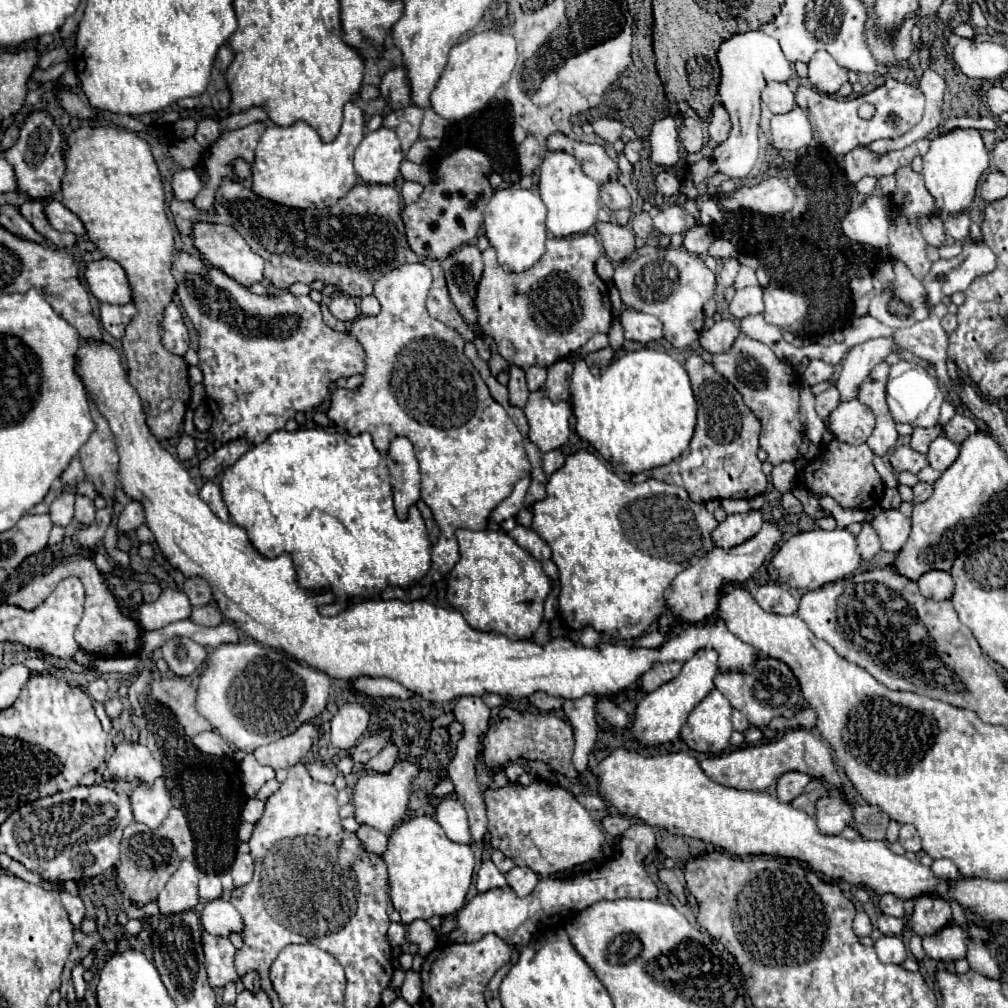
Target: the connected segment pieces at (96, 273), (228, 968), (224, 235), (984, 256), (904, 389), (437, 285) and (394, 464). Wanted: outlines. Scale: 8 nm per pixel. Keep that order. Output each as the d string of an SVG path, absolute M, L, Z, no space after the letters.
M102 258L86 264L84 278L88 290L100 300L108 304L128 304L132 302L132 290L126 282L126 272L114 260Z
M202 932L202 948L204 966L208 970L208 982L212 988L224 988L230 980L240 978L234 970L236 948L226 936L212 936L208 932Z
M196 222L192 226L192 242L194 242L194 248L204 256L206 262L210 262L214 268L220 268L224 274L228 274L242 286L250 286L262 280L264 260L260 260L260 256L256 256L256 252L252 252L248 244L244 244L244 238L234 228L228 228L224 224Z
M966 240L962 252L950 260L938 260L922 280L928 290L928 304L936 306L944 296L964 292L978 276L984 276L996 268L996 256L986 242Z
M900 360L890 368L888 384L886 384L886 402L890 408L890 414L894 422L906 422L910 426L932 426L938 422L940 416L940 404L944 400L944 394L940 390L940 384L934 374L930 374L924 366L916 362Z
M420 258L418 262L424 262L434 276L434 286L430 288L430 296L428 296L428 302L426 302L430 316L444 322L446 326L456 330L460 336L474 338L474 332L468 328L468 324L464 324L464 318L456 312L456 306L452 304L452 300L448 296L440 262L438 260L428 260L428 258Z
M396 438L388 450L388 470L392 478L392 494L396 516L406 520L408 508L420 500L420 470L408 438Z

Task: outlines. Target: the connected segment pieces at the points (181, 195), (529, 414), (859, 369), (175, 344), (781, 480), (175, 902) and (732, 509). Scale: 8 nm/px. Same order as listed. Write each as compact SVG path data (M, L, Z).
M180 170L172 178L172 188L178 200L194 200L202 188L202 182L194 170Z
M532 392L524 406L528 424L530 424L530 440L540 446L542 452L560 448L570 434L568 418L570 404L568 402L550 402L546 394Z
M872 338L856 344L842 360L842 370L836 382L842 400L854 400L856 388L866 380L868 372L882 362L890 352L898 352L894 338Z
M174 302L166 308L162 328L164 328L164 336L162 336L164 348L168 352L172 352L172 354L184 356L188 352L190 338L188 338L188 328L186 328L186 324L182 320L182 312Z
M794 462L776 464L770 476L772 476L772 484L776 490L780 490L780 492L792 490L794 482L796 482L796 466L794 466Z
M182 860L180 868L172 874L158 894L158 908L162 914L180 914L194 910L198 904L199 868L194 861Z
M722 500L720 504L724 506L726 514L746 514L752 510L748 500Z

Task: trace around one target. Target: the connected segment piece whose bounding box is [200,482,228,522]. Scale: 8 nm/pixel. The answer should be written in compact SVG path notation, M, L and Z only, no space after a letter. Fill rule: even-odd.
M206 482L206 484L202 486L200 498L212 508L212 512L214 512L220 520L228 522L228 510L226 510L226 504L224 504L224 500L222 500L222 492L220 492L220 488L218 488L214 482Z

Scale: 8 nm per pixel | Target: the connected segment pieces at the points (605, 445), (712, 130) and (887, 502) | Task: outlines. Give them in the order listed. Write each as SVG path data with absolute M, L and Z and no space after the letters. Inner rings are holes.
M650 348L626 352L618 356L600 376L594 376L584 360L576 360L570 380L570 394L578 420L578 434L588 440L618 474L638 474L656 466L664 466L678 458L692 440L696 426L696 398L692 394L688 372L666 352Z
M716 106L712 110L712 118L710 118L710 126L708 126L710 140L714 140L716 144L722 144L728 138L728 132L730 132L730 118L728 118L724 106Z
M897 488L885 489L880 501L880 506L883 509L899 508L901 503L902 499Z

